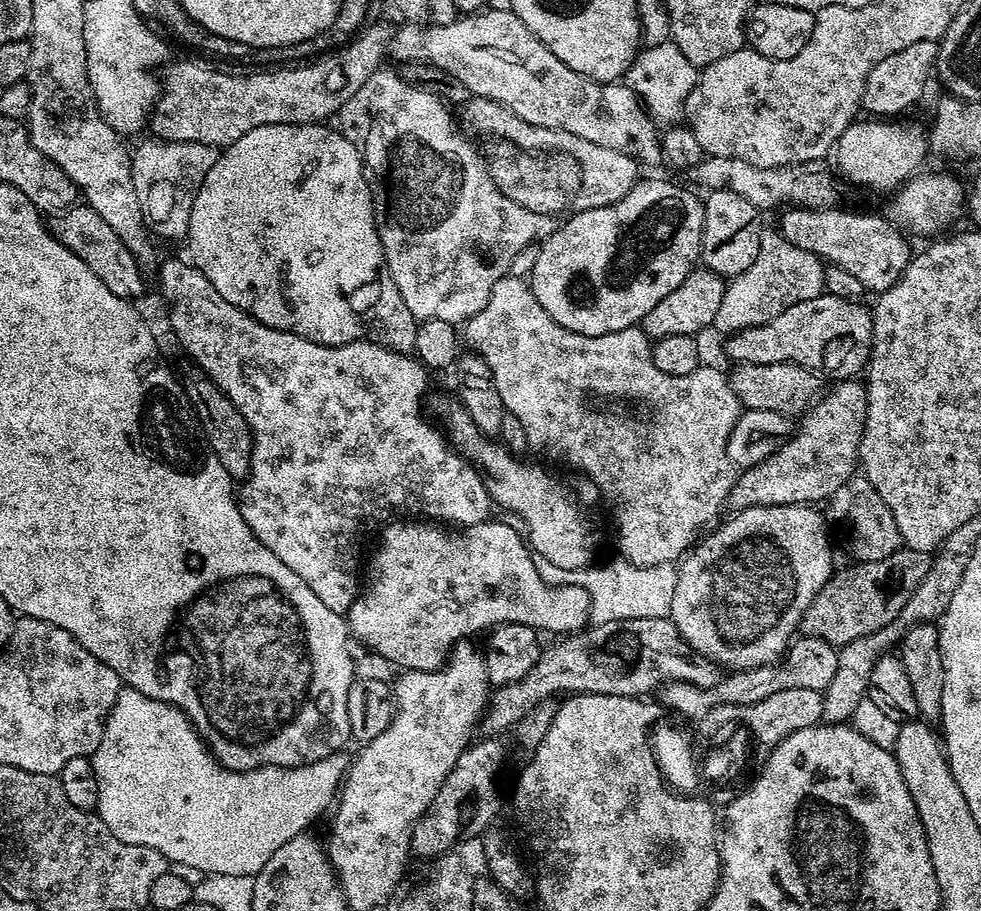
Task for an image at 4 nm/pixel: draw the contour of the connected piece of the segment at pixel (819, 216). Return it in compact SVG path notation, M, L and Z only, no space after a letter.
M799 206L789 207L781 211L780 225L778 231L780 235L785 236L794 246L806 250L810 254L819 256L821 261L829 265L846 270L846 274L858 278L862 286L869 293L879 294L890 290L898 282L898 278L906 270L910 259L908 244L903 240L901 229L893 224L887 215L875 216L872 212L847 212L841 206L831 208L802 208Z

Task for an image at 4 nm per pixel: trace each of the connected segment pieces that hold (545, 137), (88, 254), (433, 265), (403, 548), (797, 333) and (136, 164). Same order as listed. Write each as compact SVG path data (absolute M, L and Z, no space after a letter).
M472 98L467 101L467 108L467 119L471 124L480 124L480 128L492 128L494 131L502 133L503 136L512 136L512 140L520 140L520 144L530 145L531 148L556 148L559 144L564 143L568 149L577 153L585 170L580 212L618 202L618 198L622 198L636 185L637 180L641 179L641 165L626 154L618 154L618 150L606 150L606 146L594 146L594 142L586 142L586 138L574 138L572 135L564 135L563 132L534 126L530 122L518 118L518 114L514 114L506 106L493 100Z
M73 206L59 213L53 220L56 221L50 224L52 235L62 242L62 246L78 254L78 258L82 258L82 262L86 262L90 270L94 270L94 274L106 282L106 287L114 290L114 294L125 298L137 298L143 294L146 277L140 273L138 262L134 262L134 254L122 246L122 238L118 238L118 234L106 226L106 221L93 208Z
M382 66L374 74L370 74L370 78L366 78L366 82L362 82L356 93L341 106L338 113L338 130L358 150L360 160L364 164L364 171L372 189L372 209L376 215L376 229L384 251L386 272L392 277L394 286L398 286L398 294L402 294L406 310L410 310L410 314L415 316L417 321L442 318L442 322L459 325L478 314L478 310L482 310L488 292L494 290L494 282L508 275L510 262L514 262L514 254L518 254L522 246L530 246L551 236L554 228L548 220L540 220L540 216L528 216L528 212L520 212L520 208L515 208L513 204L508 204L508 200L500 200L500 196L496 196L492 184L488 184L488 176L484 176L484 168L480 168L480 160L476 160L476 152L472 152L472 148L468 148L468 144L464 144L464 140L456 136L458 120L457 117L452 117L451 110L453 111L431 90L410 84L401 73L399 76L398 73L391 72L388 66Z
M416 518L389 523L379 533L380 541L376 544L372 565L366 568L362 594L357 595L346 613L349 633L369 644L382 659L397 664L397 669L429 672L444 665L448 653L459 640L475 637L475 632L487 633L502 624L530 626L540 634L575 634L581 631L590 620L590 597L579 586L564 584L553 587L544 583L535 570L525 537L517 532L508 524L499 524L495 518L467 526L441 526Z
M829 292L787 307L762 326L731 333L724 350L734 364L796 364L832 380L853 379L866 367L872 352L871 309L859 301L843 299Z
M152 142L140 144L132 152L132 177L134 190L138 190L138 202L142 206L144 224L153 237L176 240L187 237L194 198L214 166L217 149L205 144L178 144Z

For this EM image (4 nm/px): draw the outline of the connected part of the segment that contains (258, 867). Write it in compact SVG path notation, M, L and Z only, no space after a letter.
M124 686L121 687L118 698L108 715L108 720L104 724L102 742L98 742L98 750L92 753L90 759L94 766L94 774L98 778L98 798L100 799L98 814L102 818L102 822L106 822L106 826L110 826L112 833L118 838L122 838L122 842L134 842L134 846L150 846L150 850L158 850L158 854L162 854L173 865L181 864L181 866L176 865L181 869L193 868L194 871L198 872L197 874L217 872L218 874L253 877L262 870L262 866L266 866L266 862L270 862L270 856L274 854L274 850L286 846L286 842L290 842L290 838L305 835L311 829L308 827L328 807L328 811L333 807L350 767L349 757L346 758L344 755L343 751L335 752L318 762L303 764L297 768L266 766L265 768L256 768L252 772L232 772L229 768L223 768L213 758L208 750L208 745L200 739L200 735L192 727L187 714L181 708L175 708L173 704L158 702L154 698L146 698L146 694Z

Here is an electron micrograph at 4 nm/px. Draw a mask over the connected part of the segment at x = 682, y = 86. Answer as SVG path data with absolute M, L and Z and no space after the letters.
M667 40L658 46L641 47L622 80L630 90L634 90L634 94L657 125L672 126L679 121L676 120L679 116L681 119L685 115L697 75L697 68L682 54L682 50L678 50L676 44Z

